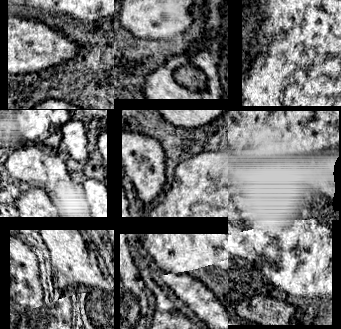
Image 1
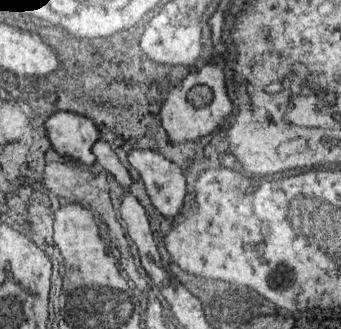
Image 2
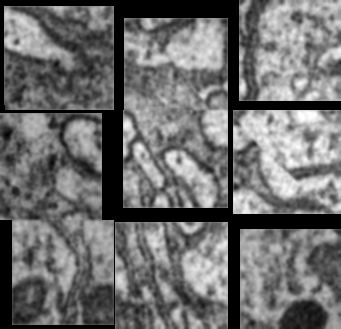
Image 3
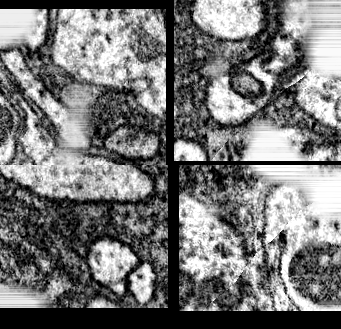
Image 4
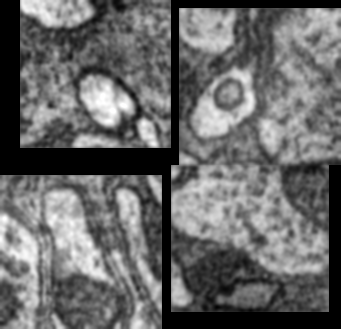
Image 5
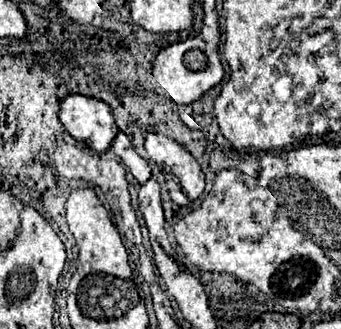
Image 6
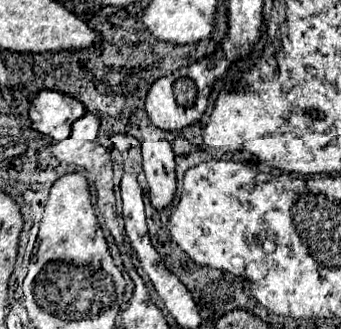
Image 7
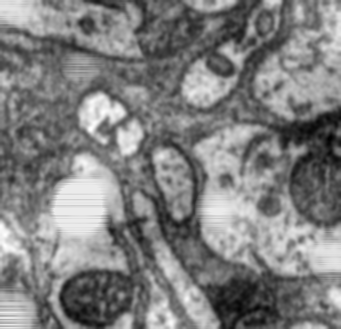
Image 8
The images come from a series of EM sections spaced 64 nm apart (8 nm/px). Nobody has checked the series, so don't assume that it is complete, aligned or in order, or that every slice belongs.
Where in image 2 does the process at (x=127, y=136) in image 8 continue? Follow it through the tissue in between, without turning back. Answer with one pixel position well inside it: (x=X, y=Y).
(x=105, y=155)

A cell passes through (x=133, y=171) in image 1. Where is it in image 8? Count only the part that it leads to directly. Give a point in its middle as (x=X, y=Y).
(x=173, y=172)

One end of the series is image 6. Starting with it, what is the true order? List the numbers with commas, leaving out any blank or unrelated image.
6, 3, 2, 5, 1, 7, 4, 8

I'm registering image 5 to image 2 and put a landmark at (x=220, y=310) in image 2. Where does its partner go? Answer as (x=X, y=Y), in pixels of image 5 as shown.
(x=203, y=275)

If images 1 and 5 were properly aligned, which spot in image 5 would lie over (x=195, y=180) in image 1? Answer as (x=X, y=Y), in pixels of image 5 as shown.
(x=213, y=168)

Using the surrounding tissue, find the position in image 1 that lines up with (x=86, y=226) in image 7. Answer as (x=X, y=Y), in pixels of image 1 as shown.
(x=82, y=254)

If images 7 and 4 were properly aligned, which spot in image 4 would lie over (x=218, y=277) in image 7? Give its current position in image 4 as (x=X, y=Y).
(x=101, y=96)

